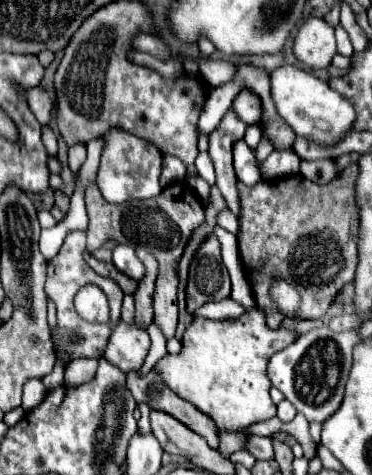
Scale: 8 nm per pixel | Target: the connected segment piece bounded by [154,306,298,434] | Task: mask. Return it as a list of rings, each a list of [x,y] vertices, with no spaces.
[[[258,306],[246,310],[240,318],[210,320],[196,316],[182,336],[182,350],[158,360],[154,372],[176,396],[210,416],[220,432],[242,434],[248,426],[276,416],[276,404],[268,394],[272,382],[266,366],[272,354],[290,346],[296,338],[298,332],[290,328],[270,330],[266,314]]]

